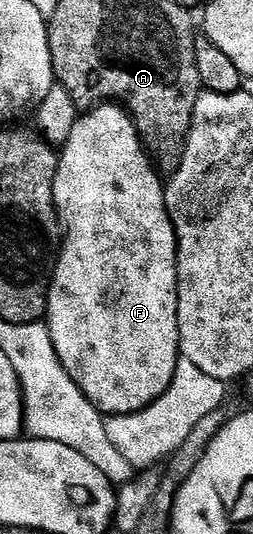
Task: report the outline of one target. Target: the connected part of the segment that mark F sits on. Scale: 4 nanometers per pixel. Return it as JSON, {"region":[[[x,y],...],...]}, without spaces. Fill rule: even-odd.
{"region":[[[105,102],[105,103],[103,103],[103,104],[101,104],[101,105],[99,105],[99,106],[96,106],[96,107],[93,107],[93,108],[92,108],[92,109],[91,109],[91,110],[88,110],[88,111],[85,111],[85,112],[84,112],[84,113],[83,113],[83,115],[81,115],[81,116],[80,116],[80,117],[79,117],[79,119],[77,119],[77,122],[76,122],[76,124],[75,124],[75,125],[74,125],[74,126],[73,126],[73,129],[72,129],[72,130],[70,130],[70,132],[69,132],[69,138],[68,138],[68,140],[67,140],[67,141],[65,141],[65,143],[64,143],[64,144],[63,144],[63,145],[62,145],[62,147],[61,147],[61,148],[60,148],[60,149],[59,149],[59,152],[60,152],[60,161],[58,161],[58,162],[57,162],[57,164],[56,164],[56,177],[54,177],[54,178],[53,178],[53,180],[52,180],[52,200],[53,200],[53,202],[54,202],[54,203],[56,203],[56,212],[57,212],[57,214],[58,214],[58,215],[60,215],[60,216],[61,216],[61,220],[60,220],[60,224],[61,224],[61,226],[62,226],[62,227],[64,227],[64,241],[62,241],[62,242],[61,242],[61,244],[60,244],[60,257],[58,257],[58,258],[57,258],[57,260],[56,260],[56,269],[54,269],[54,270],[53,270],[53,272],[52,272],[52,285],[50,285],[50,286],[49,286],[49,288],[48,288],[48,320],[47,320],[47,319],[46,319],[46,327],[47,327],[47,331],[48,331],[48,336],[49,336],[49,338],[50,338],[50,339],[51,339],[51,340],[52,340],[52,346],[53,346],[53,350],[54,350],[54,351],[55,351],[55,352],[56,352],[56,357],[57,357],[57,359],[58,359],[58,360],[59,360],[59,361],[60,361],[60,364],[61,364],[61,366],[62,366],[62,367],[63,367],[63,368],[64,368],[64,370],[65,370],[65,371],[67,371],[67,372],[68,372],[68,376],[69,376],[69,378],[71,378],[71,379],[72,379],[72,381],[73,381],[73,383],[74,383],[74,384],[75,384],[75,385],[76,385],[76,387],[77,387],[77,389],[78,389],[78,391],[79,391],[79,392],[80,392],[80,393],[81,393],[81,395],[82,395],[82,396],[83,396],[83,397],[84,397],[84,399],[85,399],[85,400],[86,400],[86,401],[87,401],[87,402],[88,402],[88,404],[90,404],[90,405],[91,405],[91,406],[92,406],[92,407],[93,407],[93,408],[95,408],[95,409],[96,409],[96,411],[97,411],[97,412],[98,412],[98,413],[101,413],[101,414],[107,414],[107,415],[108,415],[108,416],[116,416],[116,415],[128,415],[128,414],[130,414],[130,413],[131,413],[131,412],[136,412],[136,411],[142,411],[142,410],[143,410],[143,409],[144,409],[144,408],[145,408],[145,407],[147,407],[147,405],[148,405],[148,404],[151,404],[151,403],[152,403],[152,401],[153,401],[153,400],[154,400],[154,399],[156,399],[156,397],[158,397],[158,396],[160,396],[160,395],[161,395],[161,394],[162,394],[162,393],[163,393],[163,392],[164,392],[164,391],[165,391],[165,390],[166,390],[166,389],[167,389],[167,388],[168,388],[168,386],[169,386],[169,384],[171,384],[171,380],[172,380],[172,375],[174,375],[174,373],[175,373],[175,371],[176,371],[176,368],[177,368],[177,365],[178,365],[178,337],[177,337],[177,334],[176,334],[176,309],[175,309],[175,307],[174,307],[174,293],[175,293],[175,290],[176,290],[176,263],[175,263],[175,261],[174,261],[174,252],[173,252],[173,249],[172,249],[172,248],[171,248],[171,247],[170,247],[170,244],[169,244],[169,241],[168,241],[168,244],[167,244],[167,242],[166,242],[166,241],[164,241],[164,228],[165,228],[165,232],[166,232],[166,225],[167,225],[167,224],[168,224],[168,213],[167,213],[167,212],[165,212],[165,210],[164,210],[164,190],[165,190],[165,185],[164,185],[164,184],[163,184],[163,183],[162,183],[162,180],[159,180],[159,178],[158,178],[158,177],[156,177],[156,176],[144,176],[144,167],[146,167],[146,166],[147,166],[147,164],[148,164],[148,160],[149,160],[149,157],[148,157],[148,156],[147,156],[147,155],[146,155],[146,152],[145,152],[145,149],[144,149],[144,148],[143,148],[143,147],[142,147],[142,145],[141,145],[141,143],[140,143],[140,137],[139,137],[139,136],[137,136],[137,134],[136,134],[136,125],[135,125],[135,124],[133,124],[133,122],[132,122],[132,120],[131,120],[131,117],[130,117],[130,116],[129,116],[129,115],[128,115],[128,113],[127,113],[127,111],[125,111],[125,109],[124,109],[124,108],[123,108],[123,107],[120,107],[120,106],[117,106],[117,105],[116,105],[116,104],[115,104],[115,103],[112,103],[112,102]]]}

